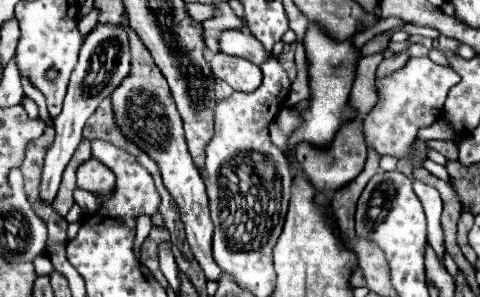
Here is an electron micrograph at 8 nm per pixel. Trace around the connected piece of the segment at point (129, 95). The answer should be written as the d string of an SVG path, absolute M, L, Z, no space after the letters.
M122 17L120 25L128 33L128 43L130 43L130 75L116 87L112 93L112 107L116 109L116 123L124 131L124 135L140 145L160 167L164 185L168 193L174 197L180 209L180 217L186 227L186 239L190 243L194 259L200 263L206 281L218 281L222 275L222 269L216 265L212 257L212 219L208 213L208 197L206 197L206 187L204 181L192 163L192 157L186 147L184 139L184 129L182 129L182 119L176 111L174 99L170 95L168 83L164 75L160 73L158 65L154 63L150 51L146 45L136 37L136 31L130 29L128 19Z

